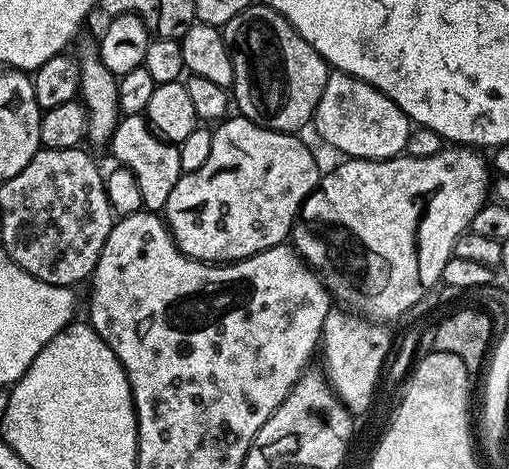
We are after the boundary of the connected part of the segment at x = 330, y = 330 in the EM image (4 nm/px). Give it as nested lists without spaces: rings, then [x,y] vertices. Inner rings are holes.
[[[340,307],[329,308],[324,320],[322,334],[322,353],[324,365],[322,372],[328,384],[340,398],[340,402],[353,415],[364,413],[372,405],[376,384],[382,381],[382,370],[394,349],[394,337],[387,333],[380,323],[369,323],[363,317],[345,311]]]

